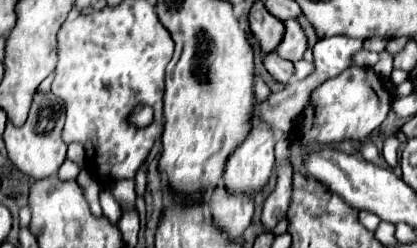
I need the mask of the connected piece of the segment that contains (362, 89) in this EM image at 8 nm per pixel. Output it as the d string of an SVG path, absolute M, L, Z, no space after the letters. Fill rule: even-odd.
M349 67L345 73L321 83L313 93L311 101L299 117L301 143L307 147L311 143L333 145L345 139L363 141L373 129L377 129L391 109L391 93L385 89L381 79L373 69Z

